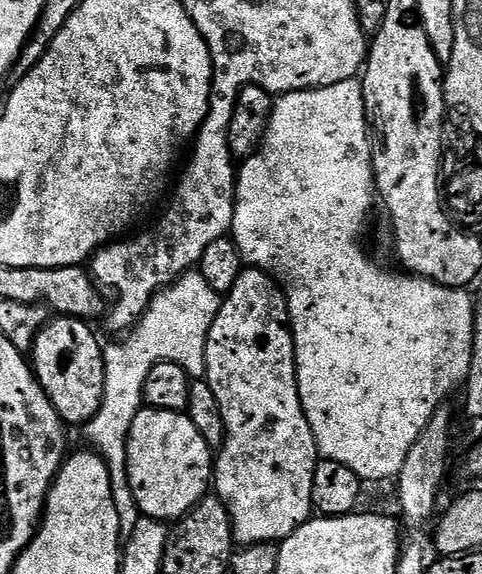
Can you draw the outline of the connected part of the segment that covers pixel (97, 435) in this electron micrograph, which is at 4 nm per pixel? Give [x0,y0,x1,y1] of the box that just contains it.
[84,272,222,541]

